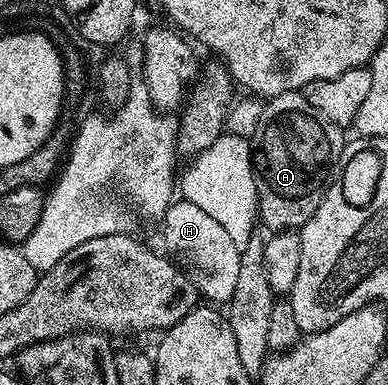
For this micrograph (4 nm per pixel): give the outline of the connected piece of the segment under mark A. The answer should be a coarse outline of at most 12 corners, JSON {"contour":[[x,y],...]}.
{"contour":[[289,90],[252,139],[258,217],[301,231],[322,203],[343,127]]}

